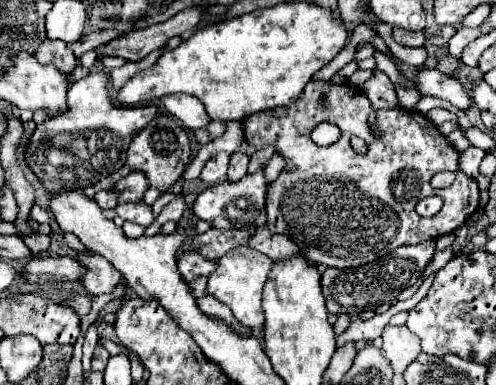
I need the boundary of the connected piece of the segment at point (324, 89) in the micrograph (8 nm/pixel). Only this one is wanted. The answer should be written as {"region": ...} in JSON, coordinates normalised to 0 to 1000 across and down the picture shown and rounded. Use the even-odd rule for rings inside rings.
{"region":[[[641,205],[617,221],[617,247],[593,262],[585,283],[508,294],[488,314],[492,361],[500,377],[516,387],[528,387],[532,371],[552,377],[552,387],[573,408],[577,423],[560,465],[544,475],[536,491],[536,590],[548,605],[581,610],[617,673],[649,694],[702,699],[742,678],[758,678],[762,668],[774,668],[806,636],[839,636],[859,621],[903,610],[919,600],[927,584],[935,584],[940,569],[964,548],[968,496],[960,465],[944,460],[931,444],[919,444],[919,387],[903,371],[903,361],[891,345],[883,345],[879,325],[859,299],[823,283],[766,283],[758,288],[762,351],[754,351],[742,330],[746,288],[746,262],[726,236],[726,226],[706,226],[694,216],[665,221],[665,210]],[[649,314],[665,314],[685,330],[690,356],[681,371],[665,382],[641,382],[625,361],[629,335]],[[710,351],[730,356],[746,377],[738,403],[722,403],[710,387]],[[891,444],[915,444],[919,465],[903,491],[875,491],[867,481],[867,465]],[[867,506],[887,506],[895,517],[895,538],[875,564],[847,564],[835,548],[835,538],[847,517]]]}

